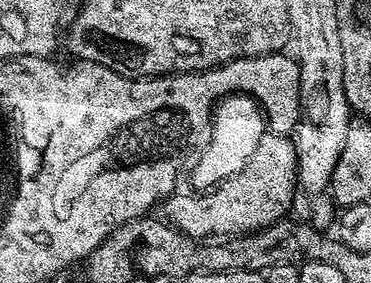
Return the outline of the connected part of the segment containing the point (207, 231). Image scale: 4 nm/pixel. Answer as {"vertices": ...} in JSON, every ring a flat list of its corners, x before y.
{"vertices":[[266,135,241,171,206,192,174,192,164,202,164,216,174,229,180,229,194,239,216,239,232,237,235,233,254,233,256,229,282,220,290,212,298,185,294,142,285,135]]}

